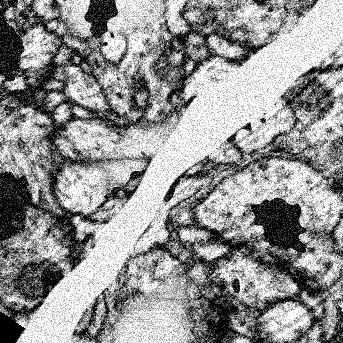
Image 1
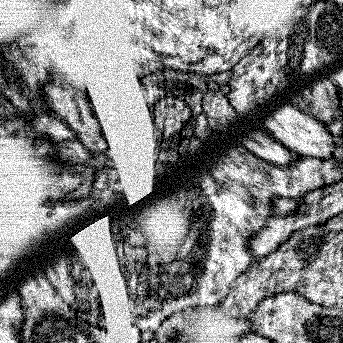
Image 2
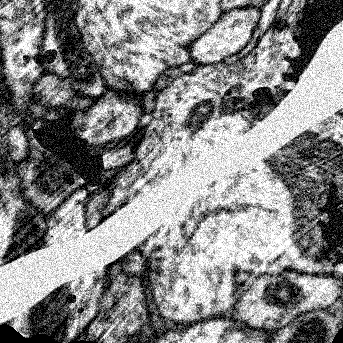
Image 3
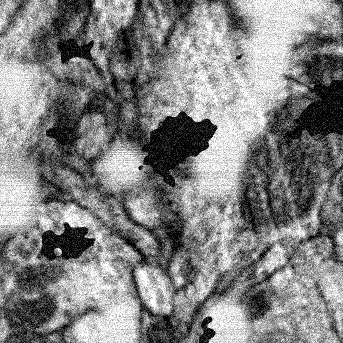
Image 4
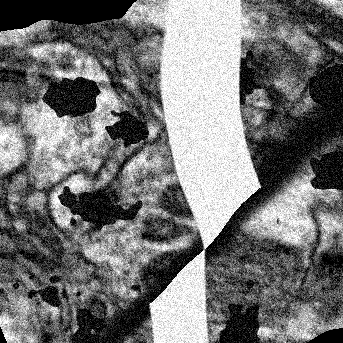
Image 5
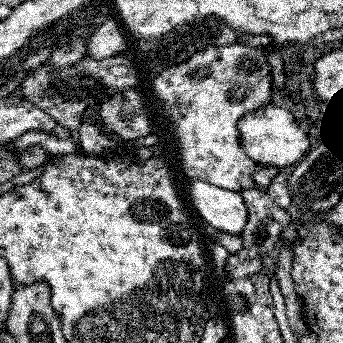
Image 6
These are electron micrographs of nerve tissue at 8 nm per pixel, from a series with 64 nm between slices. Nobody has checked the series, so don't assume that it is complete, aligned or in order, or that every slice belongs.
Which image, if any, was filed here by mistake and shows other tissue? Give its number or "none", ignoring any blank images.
1

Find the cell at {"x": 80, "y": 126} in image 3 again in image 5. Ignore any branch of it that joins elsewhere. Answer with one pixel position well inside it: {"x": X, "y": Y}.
{"x": 253, "y": 106}

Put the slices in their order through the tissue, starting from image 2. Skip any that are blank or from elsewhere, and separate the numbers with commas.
2, 4, 5, 6, 3

